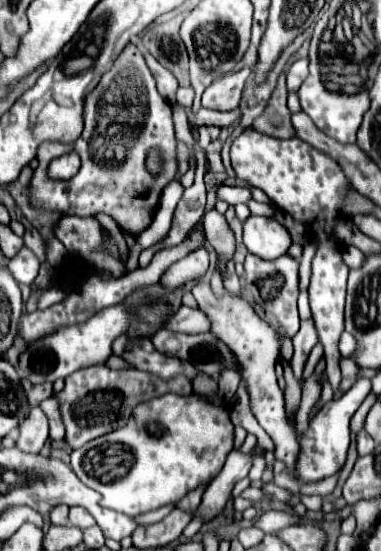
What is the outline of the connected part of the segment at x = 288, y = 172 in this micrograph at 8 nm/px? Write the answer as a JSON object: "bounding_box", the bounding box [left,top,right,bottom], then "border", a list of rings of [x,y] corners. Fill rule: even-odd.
{"bounding_box":[230,129,354,389],"border":[[[246,129],[240,137],[234,139],[230,157],[232,167],[240,179],[262,189],[274,205],[290,213],[296,221],[304,223],[308,235],[314,237],[316,241],[316,255],[312,259],[312,281],[308,297],[318,339],[324,345],[326,373],[330,377],[332,389],[336,389],[340,383],[338,339],[344,331],[344,297],[348,279],[348,267],[342,259],[342,251],[338,249],[336,225],[344,219],[346,195],[354,191],[354,185],[344,175],[340,163],[332,155],[300,141],[298,137],[274,139],[268,135],[260,135],[254,129]]]}

